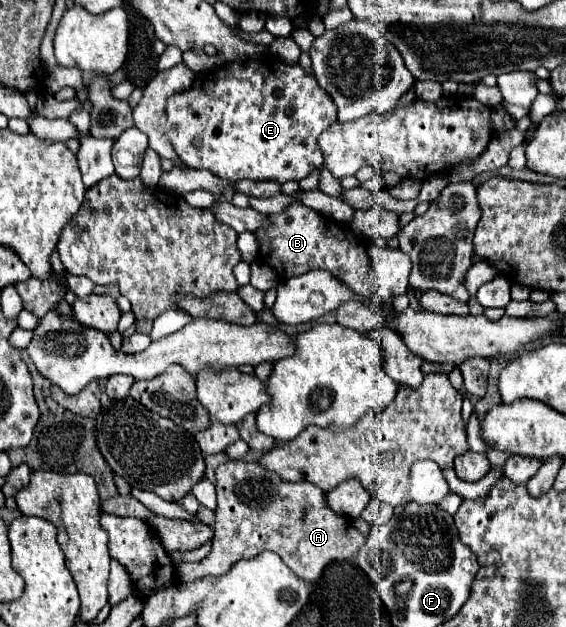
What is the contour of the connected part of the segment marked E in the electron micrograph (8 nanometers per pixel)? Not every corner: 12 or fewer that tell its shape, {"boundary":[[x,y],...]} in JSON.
{"boundary":[[233,61],[165,105],[165,135],[219,179],[323,165],[331,97],[299,63]]}

